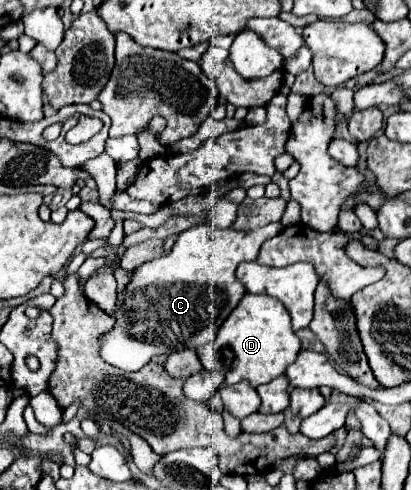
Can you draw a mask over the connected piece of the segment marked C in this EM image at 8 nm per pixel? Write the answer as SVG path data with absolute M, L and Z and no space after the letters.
M280 222L268 224L258 230L218 230L210 224L200 224L178 234L174 248L156 260L150 260L130 272L130 282L116 296L116 320L110 332L100 340L100 356L124 370L134 372L150 362L156 354L172 354L186 348L200 348L214 340L226 316L236 308L244 294L236 282L234 270L240 262L256 260L264 240L274 238L282 230Z

